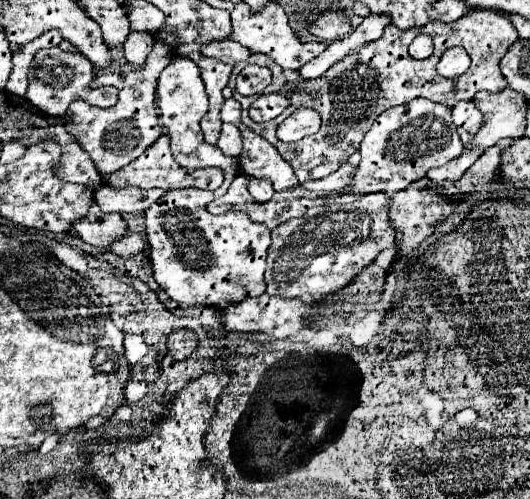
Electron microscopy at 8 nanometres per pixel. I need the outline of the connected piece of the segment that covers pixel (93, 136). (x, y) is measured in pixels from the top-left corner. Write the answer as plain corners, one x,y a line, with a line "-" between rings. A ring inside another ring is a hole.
155,42
141,70
127,72
127,74
125,72
105,72
91,80
91,88
115,86
119,90
119,100
113,108
97,108
97,106
87,104
81,98
71,102
71,106
67,108
67,114
63,118
65,130
89,154
97,172
103,178
111,176
113,172
121,170
123,166
139,158
163,134
163,128
159,124
157,106
155,106
155,86
157,86
159,74
171,62
171,58
173,54
167,50
167,46
163,46
161,42

